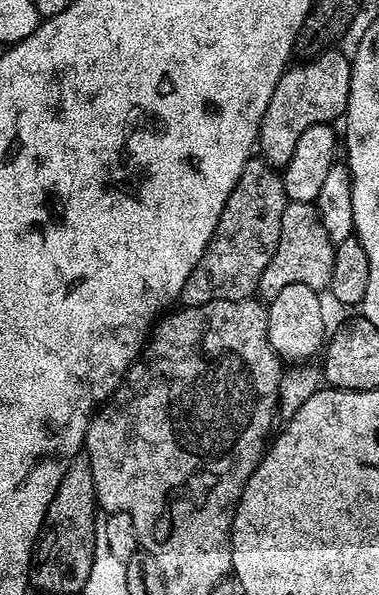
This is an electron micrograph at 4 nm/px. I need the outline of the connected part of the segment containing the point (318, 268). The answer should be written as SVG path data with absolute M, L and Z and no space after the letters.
M289 200L283 210L283 226L279 226L279 246L275 246L275 254L271 254L271 262L267 262L267 270L263 270L263 278L259 278L257 292L262 301L268 302L288 284L302 284L318 290L328 289L331 282L331 270L335 262L333 239L323 230L323 222L319 218L313 204L304 204Z

